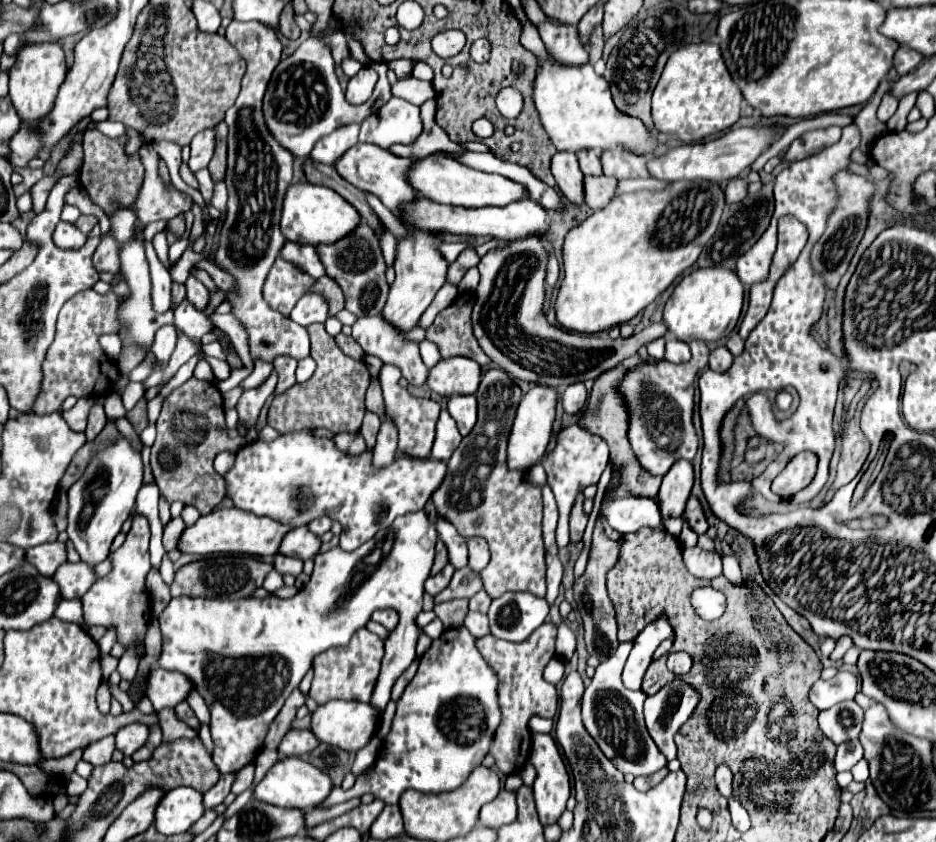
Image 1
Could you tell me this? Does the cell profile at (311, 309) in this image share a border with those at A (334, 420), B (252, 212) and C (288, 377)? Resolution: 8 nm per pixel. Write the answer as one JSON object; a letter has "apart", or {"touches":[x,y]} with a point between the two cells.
{"A":{"touches":[315,322]},"B":{"touches":[296,322]},"C":"apart"}

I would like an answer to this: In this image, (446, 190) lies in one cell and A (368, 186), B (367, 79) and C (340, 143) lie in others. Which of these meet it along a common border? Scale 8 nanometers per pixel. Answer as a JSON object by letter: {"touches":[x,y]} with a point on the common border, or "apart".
{"A":{"touches":[406,178]},"B":"apart","C":"apart"}

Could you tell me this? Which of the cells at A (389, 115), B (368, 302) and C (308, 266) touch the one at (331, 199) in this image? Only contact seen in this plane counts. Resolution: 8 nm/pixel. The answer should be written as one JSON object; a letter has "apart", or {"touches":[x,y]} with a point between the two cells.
{"A":"apart","B":{"touches":[338,239]},"C":{"touches":[300,243]}}

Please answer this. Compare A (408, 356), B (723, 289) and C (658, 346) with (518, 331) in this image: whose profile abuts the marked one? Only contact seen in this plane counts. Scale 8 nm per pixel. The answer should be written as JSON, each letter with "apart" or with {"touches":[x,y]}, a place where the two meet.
{"A":"apart","B":{"touches":[666,326]},"C":{"touches":[655,339]}}

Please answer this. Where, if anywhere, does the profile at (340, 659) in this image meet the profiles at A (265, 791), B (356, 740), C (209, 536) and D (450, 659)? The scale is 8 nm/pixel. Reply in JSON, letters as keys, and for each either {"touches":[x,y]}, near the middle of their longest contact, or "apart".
{"A":"apart","B":{"touches":[344,699]},"C":"apart","D":"apart"}

